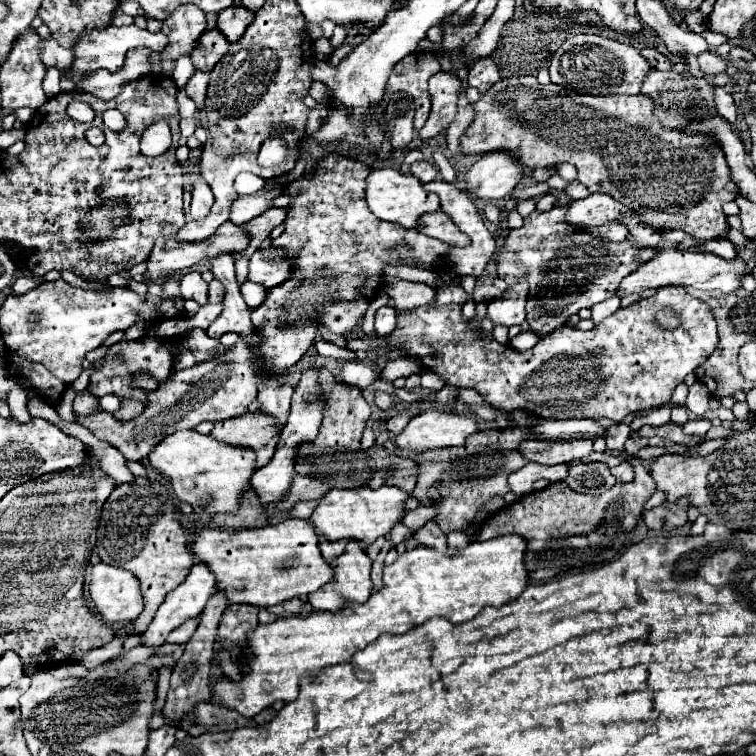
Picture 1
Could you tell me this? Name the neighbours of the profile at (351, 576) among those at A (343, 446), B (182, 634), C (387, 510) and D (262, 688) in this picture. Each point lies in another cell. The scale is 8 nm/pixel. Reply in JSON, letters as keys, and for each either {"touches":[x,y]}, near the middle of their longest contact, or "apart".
{"A":"apart","B":"apart","C":{"touches":[358,542]},"D":{"touches":[346,606]}}

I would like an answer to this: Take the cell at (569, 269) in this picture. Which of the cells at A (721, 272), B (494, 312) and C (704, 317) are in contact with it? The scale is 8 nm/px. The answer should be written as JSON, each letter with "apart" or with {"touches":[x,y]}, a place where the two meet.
{"A":{"touches":[621,281]},"B":{"touches":[518,283]},"C":{"touches":[553,330]}}

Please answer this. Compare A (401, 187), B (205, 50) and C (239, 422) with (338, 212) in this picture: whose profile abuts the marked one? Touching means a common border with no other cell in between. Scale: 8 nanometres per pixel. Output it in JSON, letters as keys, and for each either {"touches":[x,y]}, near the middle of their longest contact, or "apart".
{"A":{"touches":[374,214]},"B":"apart","C":{"touches":[231,417]}}

